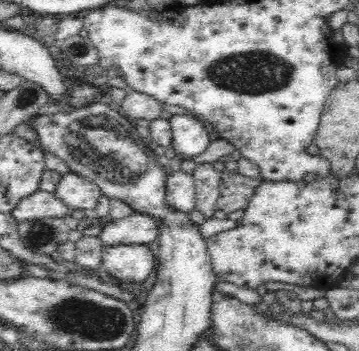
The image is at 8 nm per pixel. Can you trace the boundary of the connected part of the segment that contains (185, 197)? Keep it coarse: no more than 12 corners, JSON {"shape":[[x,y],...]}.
{"shape":[[183,171],[166,177],[169,207],[190,212],[195,207],[192,175]]}

